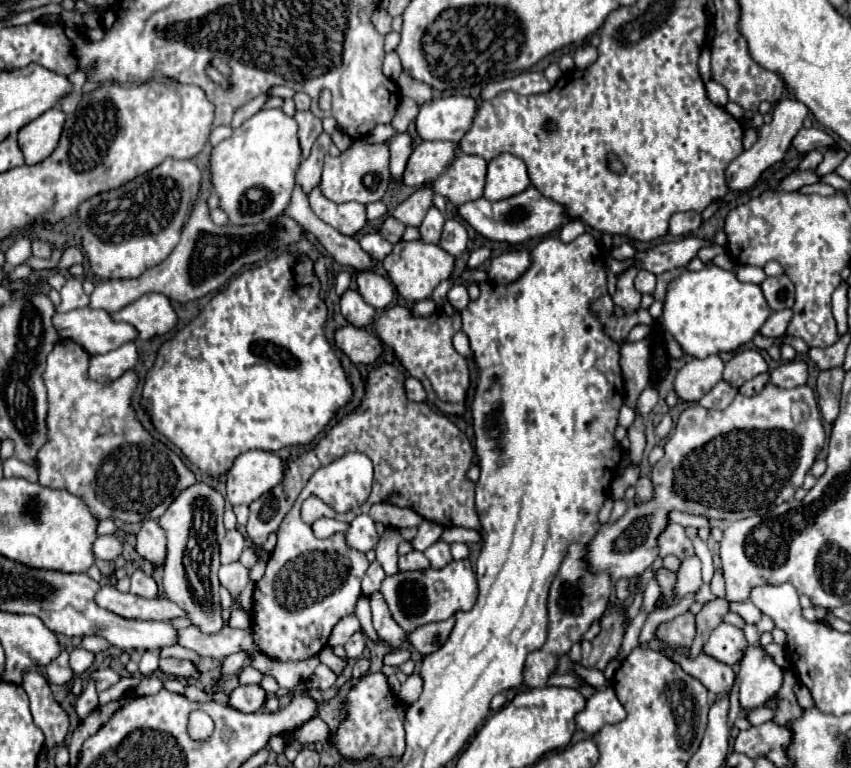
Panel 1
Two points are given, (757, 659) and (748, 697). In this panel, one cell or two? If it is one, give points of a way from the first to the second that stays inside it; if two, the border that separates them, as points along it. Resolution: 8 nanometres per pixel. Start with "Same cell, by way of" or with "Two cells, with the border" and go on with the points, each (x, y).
Same cell, by way of (749, 679)

